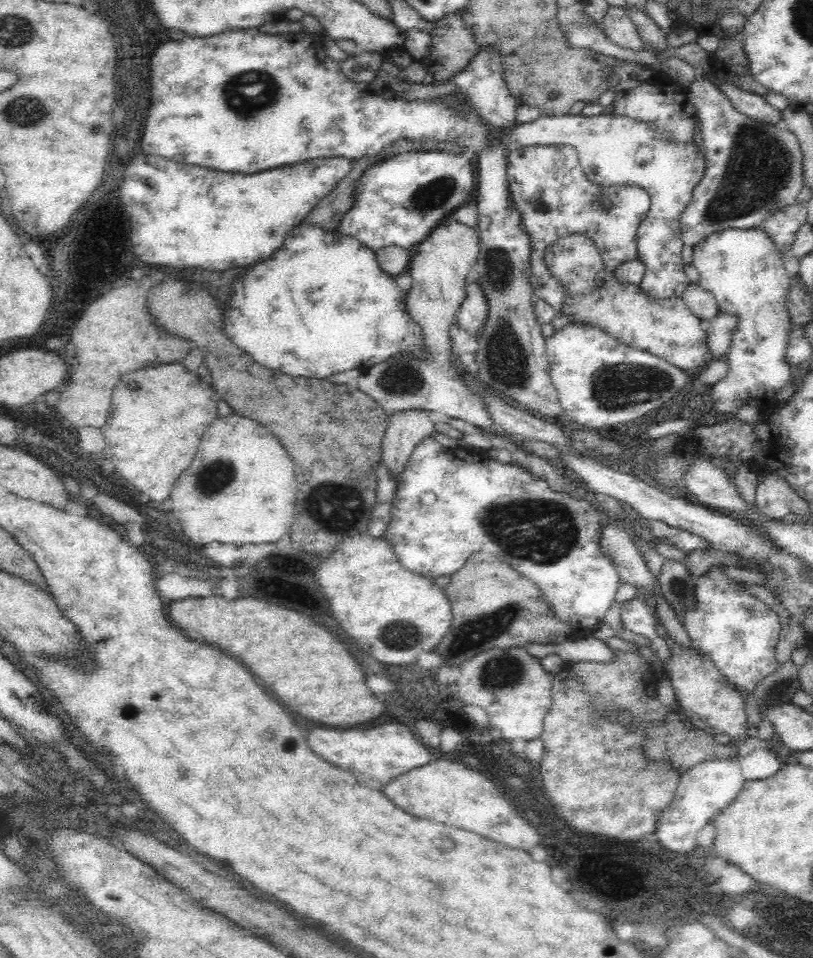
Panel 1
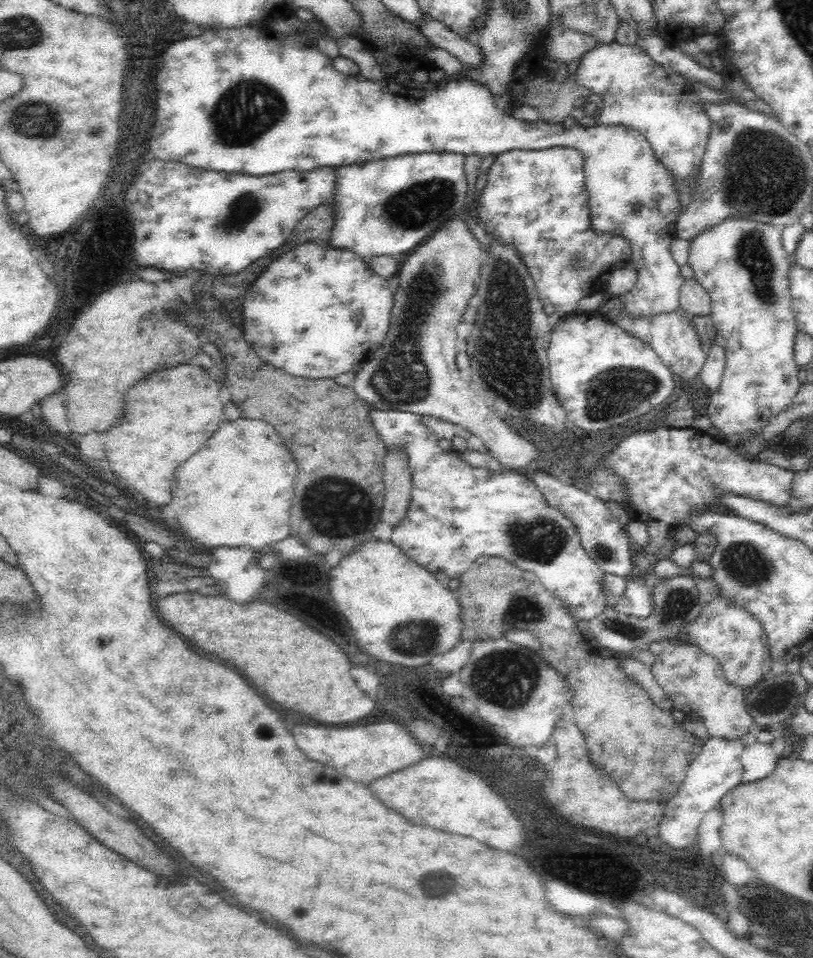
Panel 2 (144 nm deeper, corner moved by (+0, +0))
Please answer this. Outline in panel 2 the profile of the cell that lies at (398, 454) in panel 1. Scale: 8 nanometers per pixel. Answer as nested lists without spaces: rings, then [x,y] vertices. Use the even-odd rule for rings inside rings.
[[[396,446],[394,450],[386,452],[384,482],[386,482],[386,500],[380,520],[390,526],[398,526],[398,522],[406,518],[408,504],[412,500],[412,470],[404,448]]]

